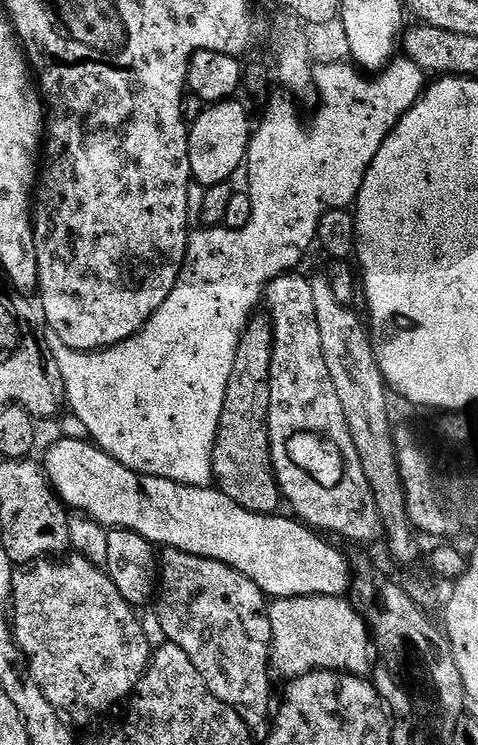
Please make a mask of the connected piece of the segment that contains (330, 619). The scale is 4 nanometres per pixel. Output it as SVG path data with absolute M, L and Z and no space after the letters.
M292 596L275 599L268 610L272 632L272 663L277 673L295 678L317 670L350 672L367 677L374 668L374 636L369 621L356 613L357 605L344 596Z

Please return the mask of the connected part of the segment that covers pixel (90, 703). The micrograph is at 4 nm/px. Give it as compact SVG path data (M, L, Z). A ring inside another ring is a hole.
M84 555L45 558L17 571L12 578L10 619L16 644L24 651L30 674L42 686L46 698L77 725L90 723L95 716L110 711L119 700L127 701L147 674L154 644L148 641L148 632L136 612L133 604L122 598L107 571Z

